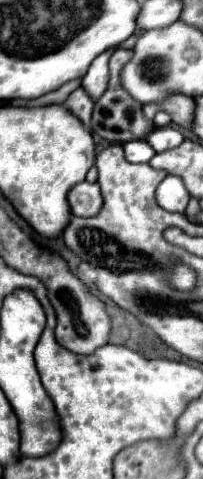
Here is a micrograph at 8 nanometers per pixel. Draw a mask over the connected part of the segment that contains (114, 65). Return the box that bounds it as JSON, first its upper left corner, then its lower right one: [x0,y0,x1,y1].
[91,48,154,144]

